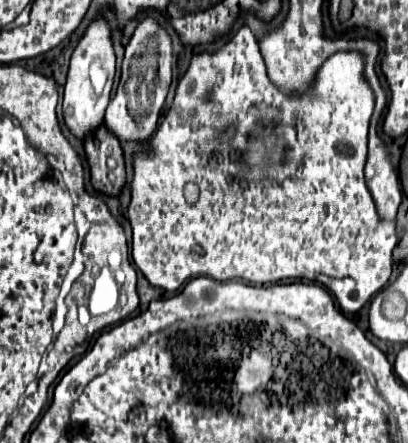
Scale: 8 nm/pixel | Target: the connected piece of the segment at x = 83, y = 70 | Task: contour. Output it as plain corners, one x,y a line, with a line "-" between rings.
97,16
85,30
83,38
79,40
77,48
73,50
67,84
65,84
65,96
63,96
63,118
69,130
85,138
97,122
103,122
105,106
109,104
109,92
113,86
116,71
116,56
111,40
111,28
105,16

